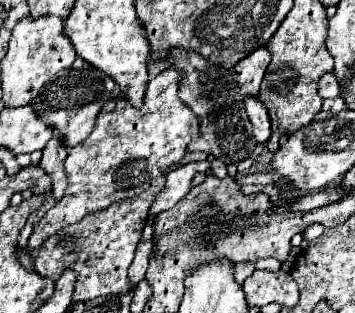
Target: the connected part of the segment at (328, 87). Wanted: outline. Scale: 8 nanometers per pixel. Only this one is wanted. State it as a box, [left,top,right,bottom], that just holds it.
[319,72,339,98]

